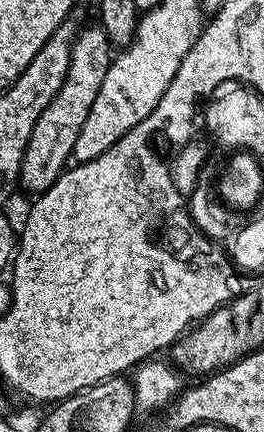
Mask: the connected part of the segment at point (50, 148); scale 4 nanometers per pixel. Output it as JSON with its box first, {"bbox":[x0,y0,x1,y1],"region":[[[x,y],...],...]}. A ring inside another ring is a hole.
{"bbox":[18,25,112,196],"region":[[[83,25],[74,37],[68,76],[64,76],[60,92],[52,96],[52,104],[48,104],[48,108],[40,112],[40,120],[36,120],[36,128],[32,128],[32,136],[24,152],[18,181],[21,189],[23,191],[26,189],[30,196],[40,195],[48,188],[52,188],[52,184],[56,184],[56,180],[62,175],[62,171],[67,169],[74,152],[76,136],[80,136],[80,128],[84,128],[84,120],[88,120],[88,111],[100,93],[100,84],[104,84],[104,76],[110,67],[111,57],[112,47],[101,25]]]}

